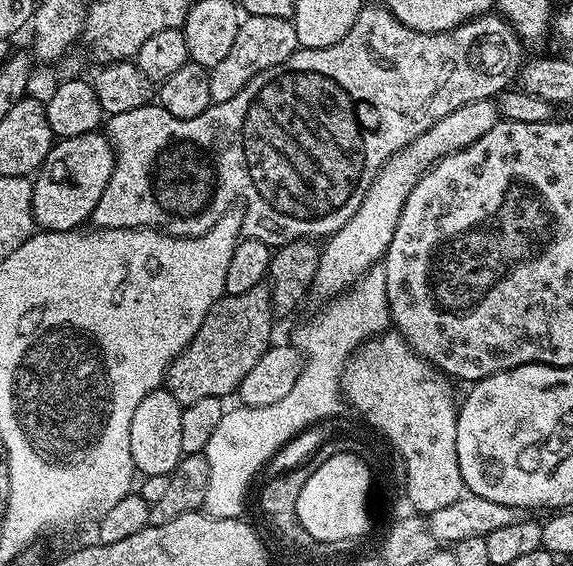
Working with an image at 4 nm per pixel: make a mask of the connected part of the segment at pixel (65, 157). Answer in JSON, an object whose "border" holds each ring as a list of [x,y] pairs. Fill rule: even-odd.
{"border":[[[106,132],[58,138],[32,180],[34,224],[52,233],[80,228],[97,207],[97,199],[101,199],[101,191],[105,191],[115,165],[115,150]]]}

